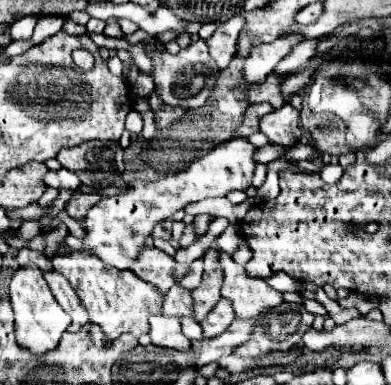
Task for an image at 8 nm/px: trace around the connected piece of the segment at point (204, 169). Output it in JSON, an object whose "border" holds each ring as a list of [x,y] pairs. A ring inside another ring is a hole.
{"border":[[[234,137],[216,145],[208,155],[194,159],[190,167],[180,173],[164,175],[158,181],[134,181],[126,189],[126,193],[118,197],[100,199],[88,211],[82,223],[86,231],[86,251],[96,253],[110,267],[128,269],[132,263],[136,263],[142,245],[156,223],[172,217],[190,201],[200,201],[206,197],[224,197],[228,191],[248,189],[252,185],[252,175],[256,167],[254,155],[256,147],[246,137]]]}

